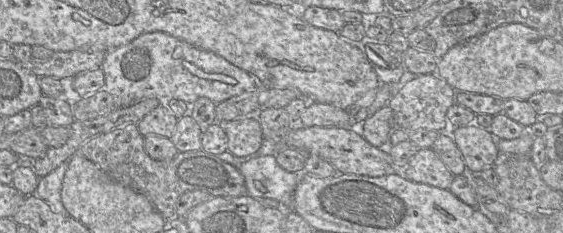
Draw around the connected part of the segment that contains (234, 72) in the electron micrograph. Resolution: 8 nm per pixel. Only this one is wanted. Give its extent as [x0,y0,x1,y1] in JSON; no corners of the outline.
[101,31,260,107]

